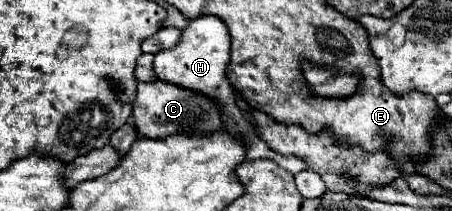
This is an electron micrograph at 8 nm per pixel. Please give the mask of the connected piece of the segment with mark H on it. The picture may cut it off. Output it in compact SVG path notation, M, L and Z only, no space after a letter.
M200 16L200 18L188 22L186 30L182 32L182 36L178 40L178 46L174 46L170 50L162 50L154 56L154 72L164 82L194 90L198 94L206 94L210 100L214 100L222 108L220 114L222 114L224 122L228 124L226 128L232 128L236 134L240 134L240 138L244 142L248 142L248 158L250 160L270 158L292 174L298 174L298 172L306 170L304 160L300 160L296 156L280 156L280 154L272 152L266 146L266 142L254 134L252 126L244 120L242 112L238 110L238 106L234 102L234 92L232 92L232 86L226 78L228 62L230 62L230 34L226 30L226 24L222 24L216 16Z

